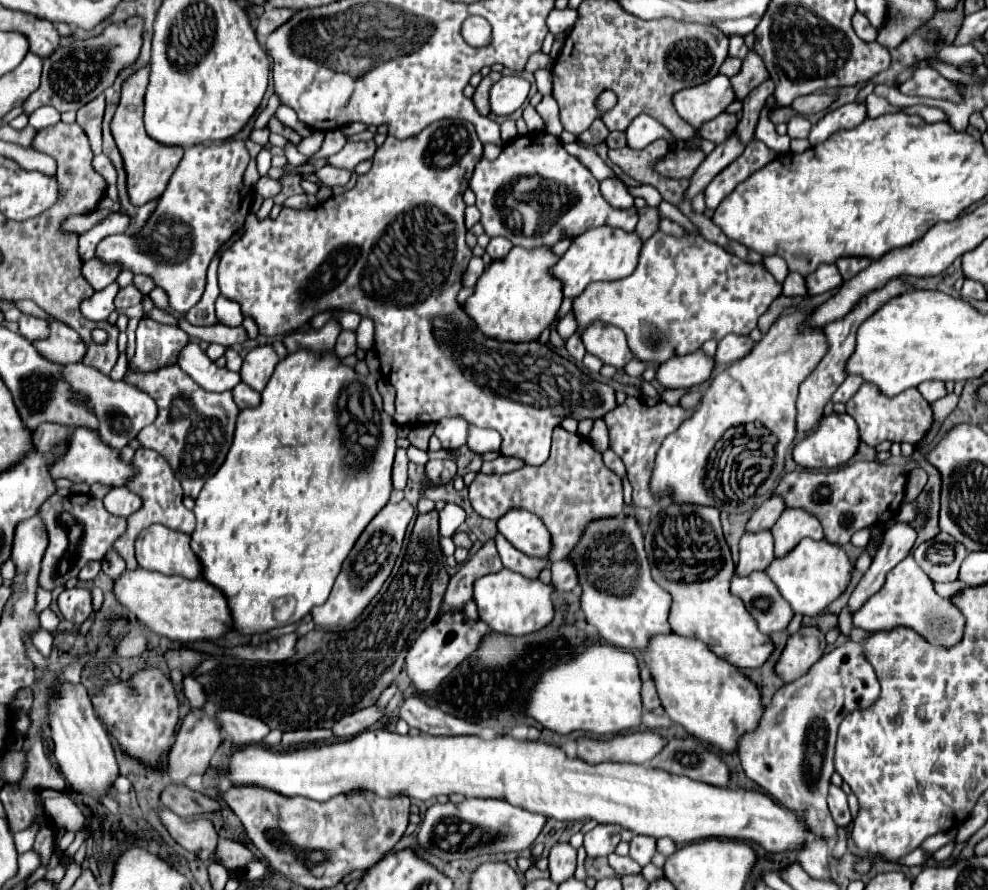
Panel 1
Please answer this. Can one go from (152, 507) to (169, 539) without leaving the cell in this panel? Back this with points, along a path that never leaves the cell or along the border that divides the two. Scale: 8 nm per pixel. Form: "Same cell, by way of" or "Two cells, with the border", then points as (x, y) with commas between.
Two cells, with the border (138, 567), (137, 559), (134, 557), (134, 543), (137, 536), (146, 527), (153, 524), (163, 524), (163, 526), (168, 526), (173, 530), (190, 535)

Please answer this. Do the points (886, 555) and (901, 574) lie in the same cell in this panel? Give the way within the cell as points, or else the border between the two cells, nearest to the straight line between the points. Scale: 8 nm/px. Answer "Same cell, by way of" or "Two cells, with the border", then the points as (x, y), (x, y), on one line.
Two cells, with the border (853, 615), (865, 605), (865, 602), (868, 602), (881, 590), (890, 571), (899, 562), (911, 556)

